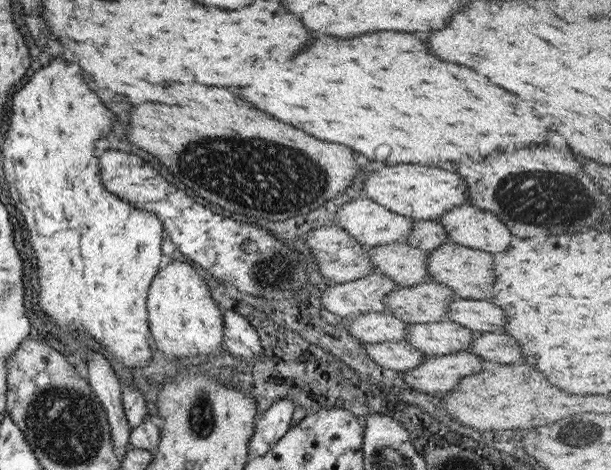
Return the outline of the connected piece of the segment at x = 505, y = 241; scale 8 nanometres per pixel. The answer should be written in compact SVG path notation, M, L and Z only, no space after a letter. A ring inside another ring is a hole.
M470 204L453 206L438 222L444 227L449 242L472 250L504 252L512 237L506 225L495 214Z

